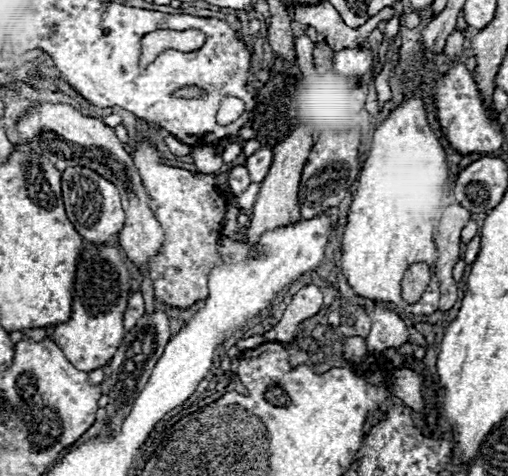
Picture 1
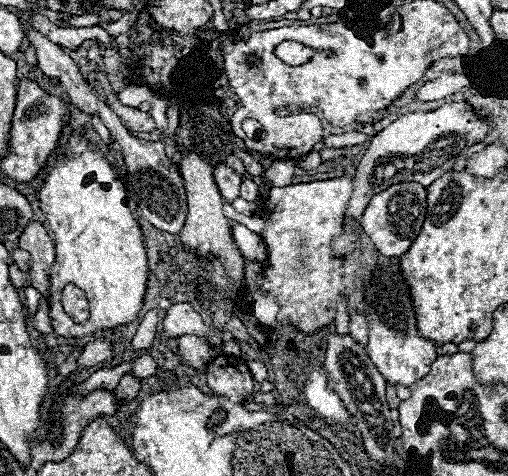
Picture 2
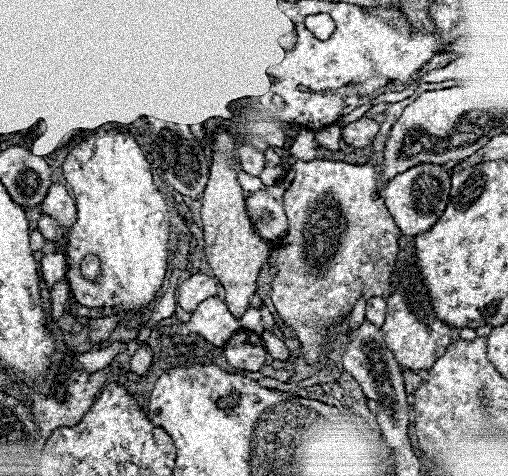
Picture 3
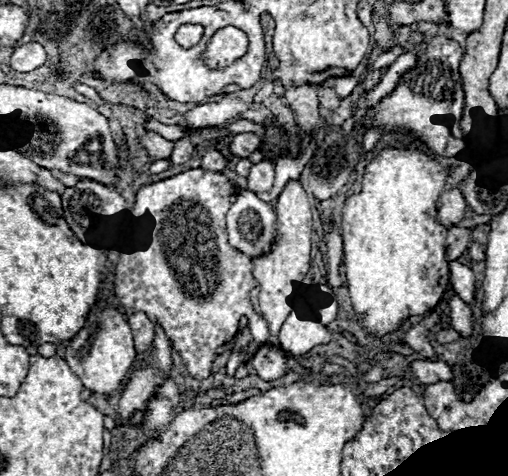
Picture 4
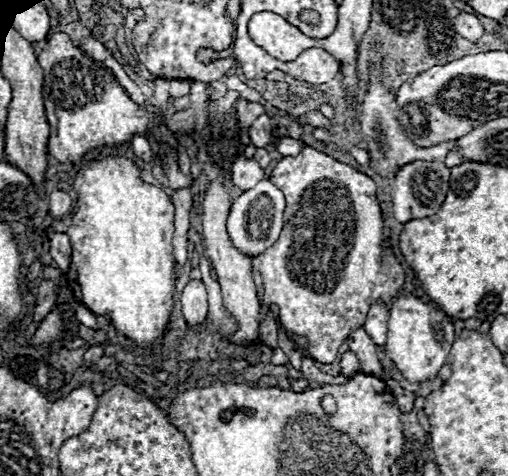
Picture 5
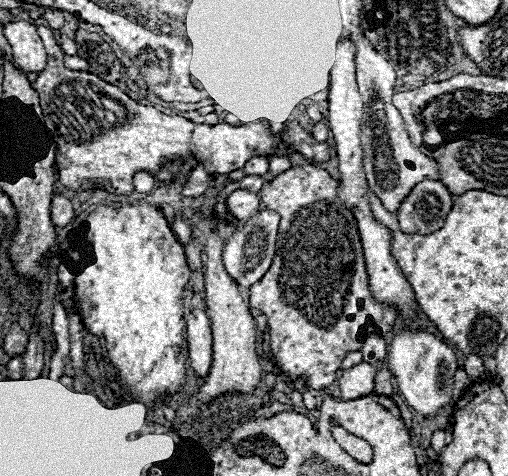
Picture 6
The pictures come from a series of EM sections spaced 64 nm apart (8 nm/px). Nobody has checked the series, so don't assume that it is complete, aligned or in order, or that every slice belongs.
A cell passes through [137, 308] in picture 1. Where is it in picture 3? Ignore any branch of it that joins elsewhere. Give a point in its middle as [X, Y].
[375, 307]

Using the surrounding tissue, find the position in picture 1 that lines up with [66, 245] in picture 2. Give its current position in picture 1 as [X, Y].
[422, 226]

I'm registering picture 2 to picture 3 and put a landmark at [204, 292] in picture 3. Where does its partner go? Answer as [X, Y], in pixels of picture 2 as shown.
[185, 322]

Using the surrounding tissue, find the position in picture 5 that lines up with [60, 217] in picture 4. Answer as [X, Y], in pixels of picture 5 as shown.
[451, 190]

